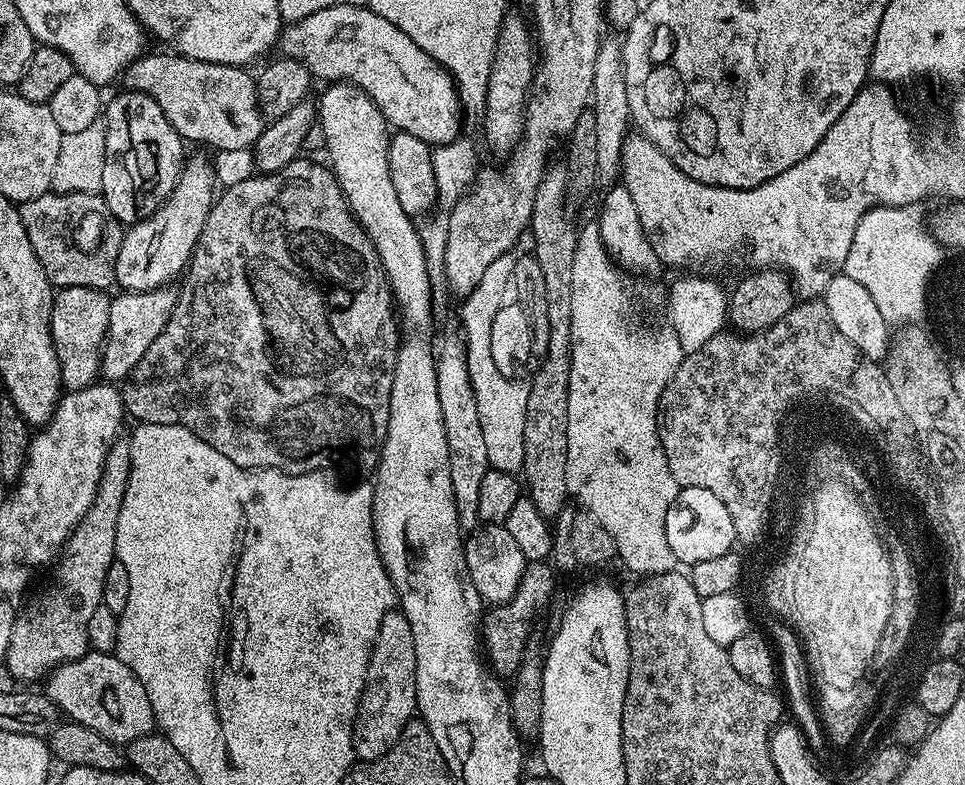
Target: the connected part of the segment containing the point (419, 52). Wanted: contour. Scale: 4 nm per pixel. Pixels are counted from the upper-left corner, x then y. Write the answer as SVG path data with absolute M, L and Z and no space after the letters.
M349 2L346 6L330 6L326 10L318 10L314 14L310 14L310 18L289 23L280 33L278 52L281 57L290 60L303 60L305 66L311 70L313 77L315 77L317 81L324 80L323 82L343 82L361 88L361 90L363 90L374 102L374 106L378 106L378 110L382 110L382 114L386 117L389 125L391 125L395 131L414 134L414 138L422 138L422 142L426 142L433 146L449 144L451 140L455 140L461 135L460 112L462 113L462 105L460 102L460 96L456 92L456 82L452 79L452 75L449 74L442 65L432 60L416 42L410 38L406 38L406 34L402 34L402 30L398 30L398 26L394 26L394 22L386 22L386 18L374 14L371 7L364 5L363 8L362 5L356 4L356 2Z

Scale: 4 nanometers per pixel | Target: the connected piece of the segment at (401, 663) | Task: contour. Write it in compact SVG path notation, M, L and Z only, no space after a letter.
M393 610L382 618L382 626L378 626L378 638L372 647L368 663L368 677L362 690L362 698L358 702L356 721L352 737L356 760L377 760L382 758L393 746L400 741L402 730L417 715L416 706L416 663L414 662L414 634L410 634L410 622L406 622L403 612Z

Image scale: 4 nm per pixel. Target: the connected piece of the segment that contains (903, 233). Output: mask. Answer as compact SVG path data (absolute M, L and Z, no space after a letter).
M920 204L871 208L858 222L854 242L850 242L850 254L846 254L843 275L854 278L854 282L870 293L890 326L905 326L910 316L918 315L918 302L924 300L924 275L935 273L942 257L942 246L932 236L922 209Z

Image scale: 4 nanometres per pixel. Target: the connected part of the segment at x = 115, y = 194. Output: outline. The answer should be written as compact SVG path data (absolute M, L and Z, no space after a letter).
M120 90L112 101L107 101L102 119L106 126L106 162L99 193L110 206L110 214L121 225L131 226L155 214L168 200L184 169L186 142L166 122L162 106L150 94Z

